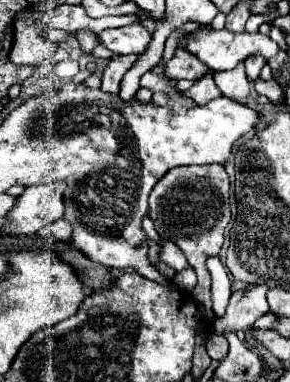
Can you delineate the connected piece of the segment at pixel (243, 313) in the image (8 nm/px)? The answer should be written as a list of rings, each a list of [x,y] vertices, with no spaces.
[[[247,285],[245,289],[231,293],[225,315],[215,319],[209,329],[213,335],[227,335],[231,331],[237,333],[237,331],[253,325],[265,313],[269,313],[267,287],[265,285]]]

